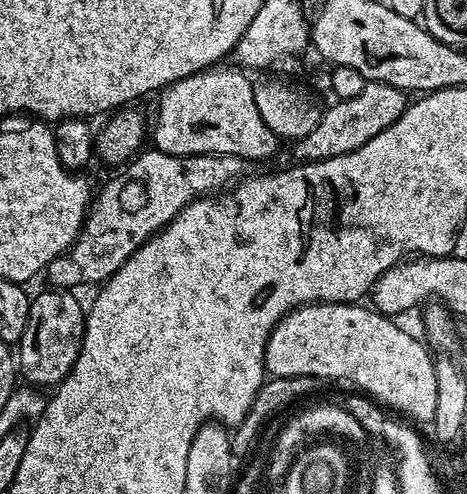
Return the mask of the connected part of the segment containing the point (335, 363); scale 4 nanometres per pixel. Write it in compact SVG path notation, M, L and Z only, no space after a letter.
M317 303L293 309L268 336L265 370L272 377L333 377L336 381L349 381L381 406L413 422L435 422L440 392L434 375L436 361L428 354L429 346L419 336L411 337L402 326L395 325L391 316L365 305Z

